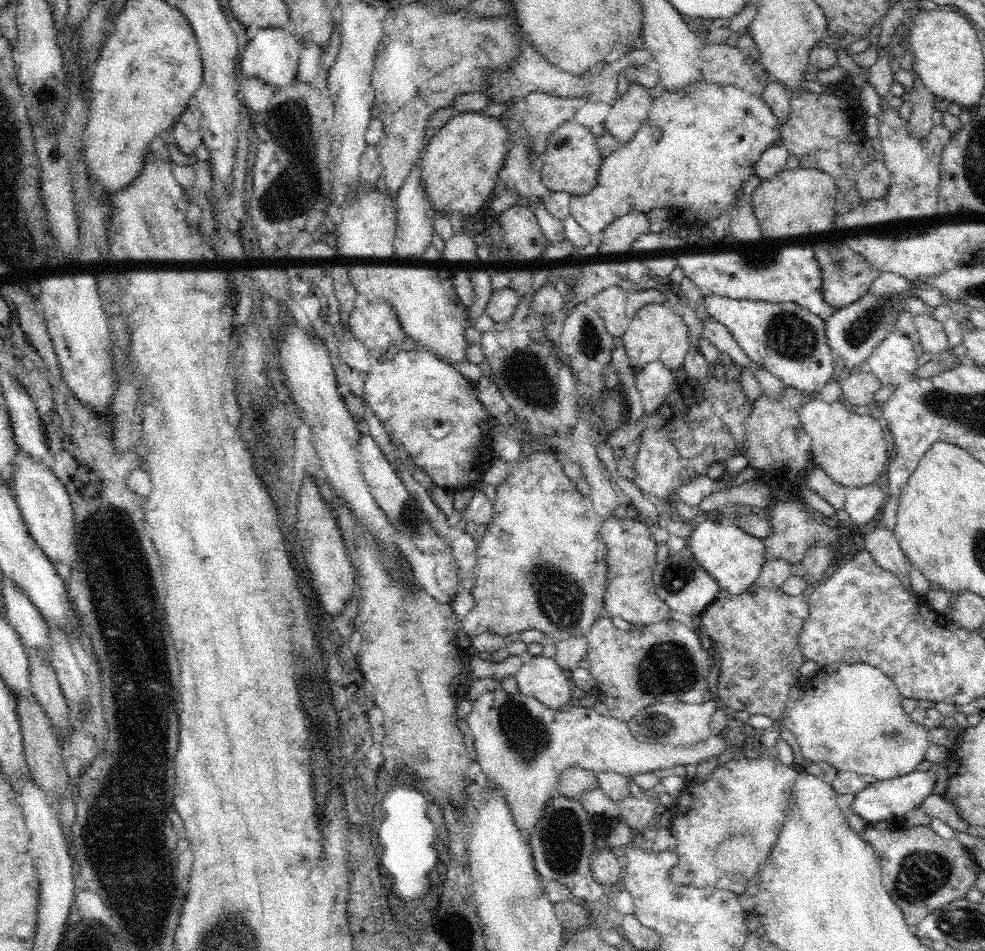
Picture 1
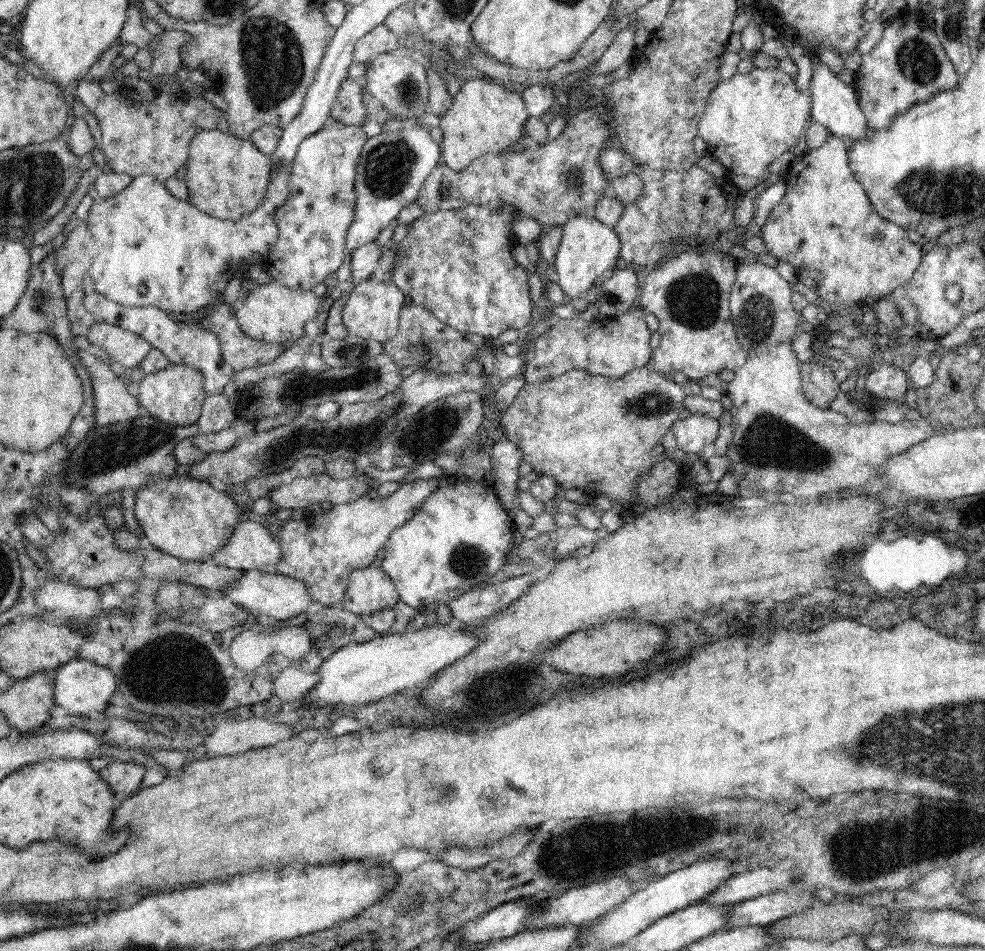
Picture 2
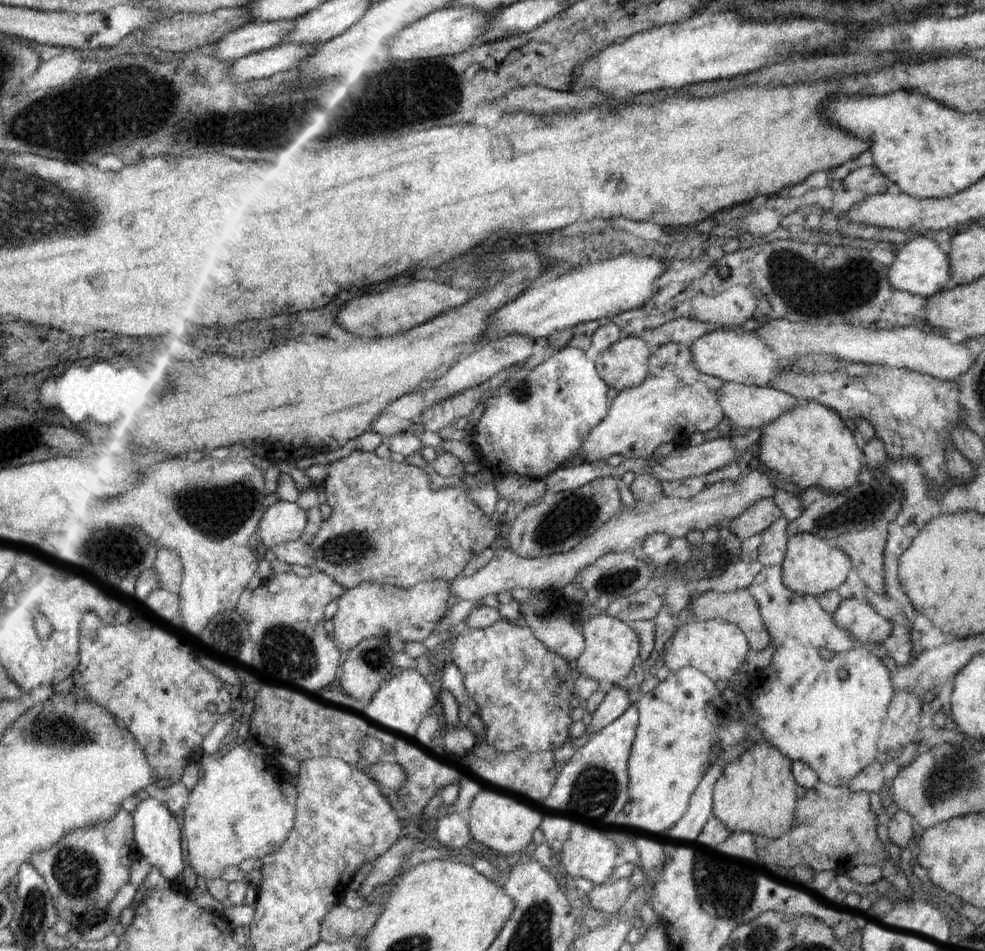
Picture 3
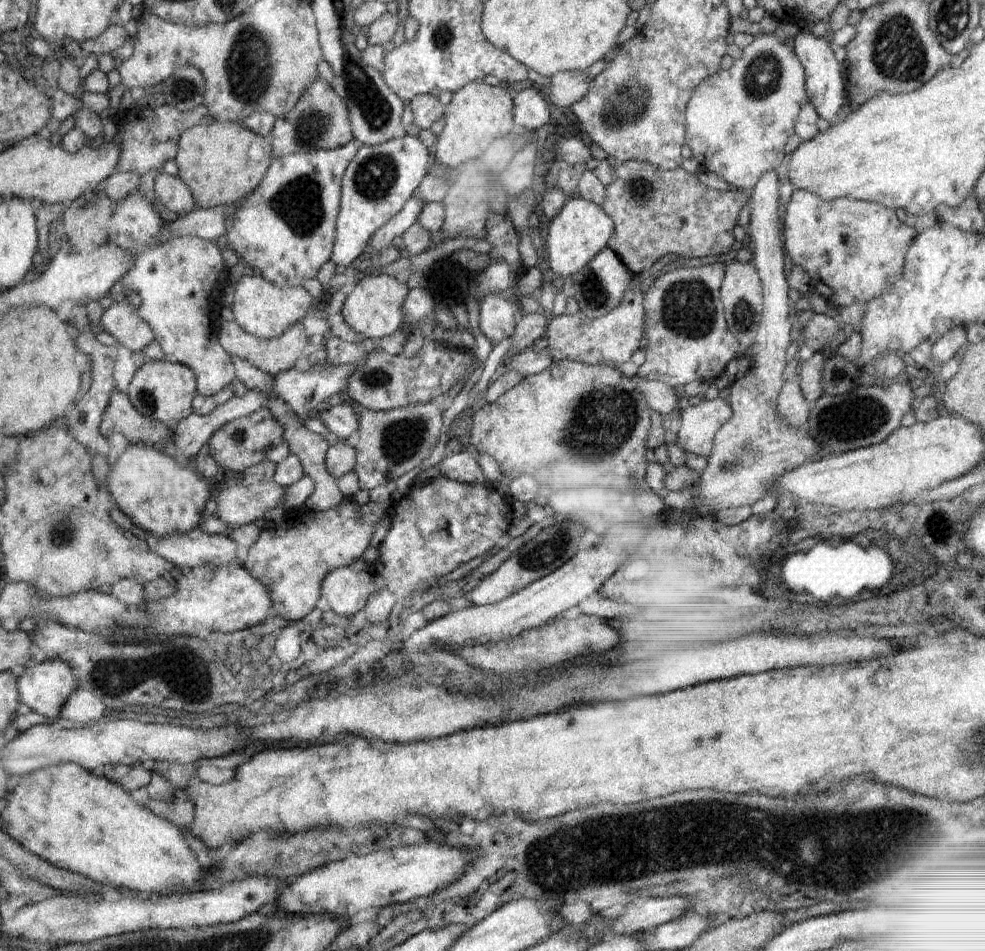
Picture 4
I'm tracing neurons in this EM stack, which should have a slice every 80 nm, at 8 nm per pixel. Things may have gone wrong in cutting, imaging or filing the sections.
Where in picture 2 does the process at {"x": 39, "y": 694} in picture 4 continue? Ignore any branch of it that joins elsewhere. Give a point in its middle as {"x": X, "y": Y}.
{"x": 81, "y": 686}

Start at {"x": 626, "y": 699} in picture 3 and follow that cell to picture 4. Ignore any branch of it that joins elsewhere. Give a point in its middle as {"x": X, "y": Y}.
{"x": 402, "y": 221}

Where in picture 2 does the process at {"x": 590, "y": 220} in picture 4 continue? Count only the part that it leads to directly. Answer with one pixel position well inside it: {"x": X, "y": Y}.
{"x": 588, "y": 248}

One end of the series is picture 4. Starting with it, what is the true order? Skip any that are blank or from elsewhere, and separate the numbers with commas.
4, 1, 3, 2

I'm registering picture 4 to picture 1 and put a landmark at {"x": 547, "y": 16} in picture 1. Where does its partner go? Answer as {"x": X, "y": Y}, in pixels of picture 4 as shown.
{"x": 27, "y": 412}

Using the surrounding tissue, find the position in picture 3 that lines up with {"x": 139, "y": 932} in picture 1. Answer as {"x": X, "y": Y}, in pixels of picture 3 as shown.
{"x": 41, "y": 116}

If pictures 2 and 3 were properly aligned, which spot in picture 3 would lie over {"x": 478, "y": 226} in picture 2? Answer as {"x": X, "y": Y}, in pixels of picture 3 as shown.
{"x": 500, "y": 735}

